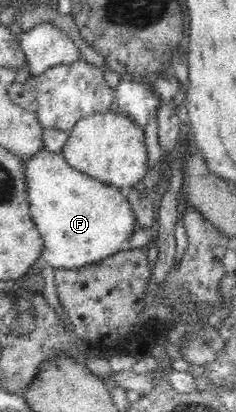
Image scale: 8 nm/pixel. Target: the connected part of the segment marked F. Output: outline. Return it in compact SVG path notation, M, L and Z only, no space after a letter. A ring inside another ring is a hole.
M43 149L23 159L30 217L43 237L44 262L55 270L79 269L127 250L133 232L141 227L123 190L74 169L61 152Z

